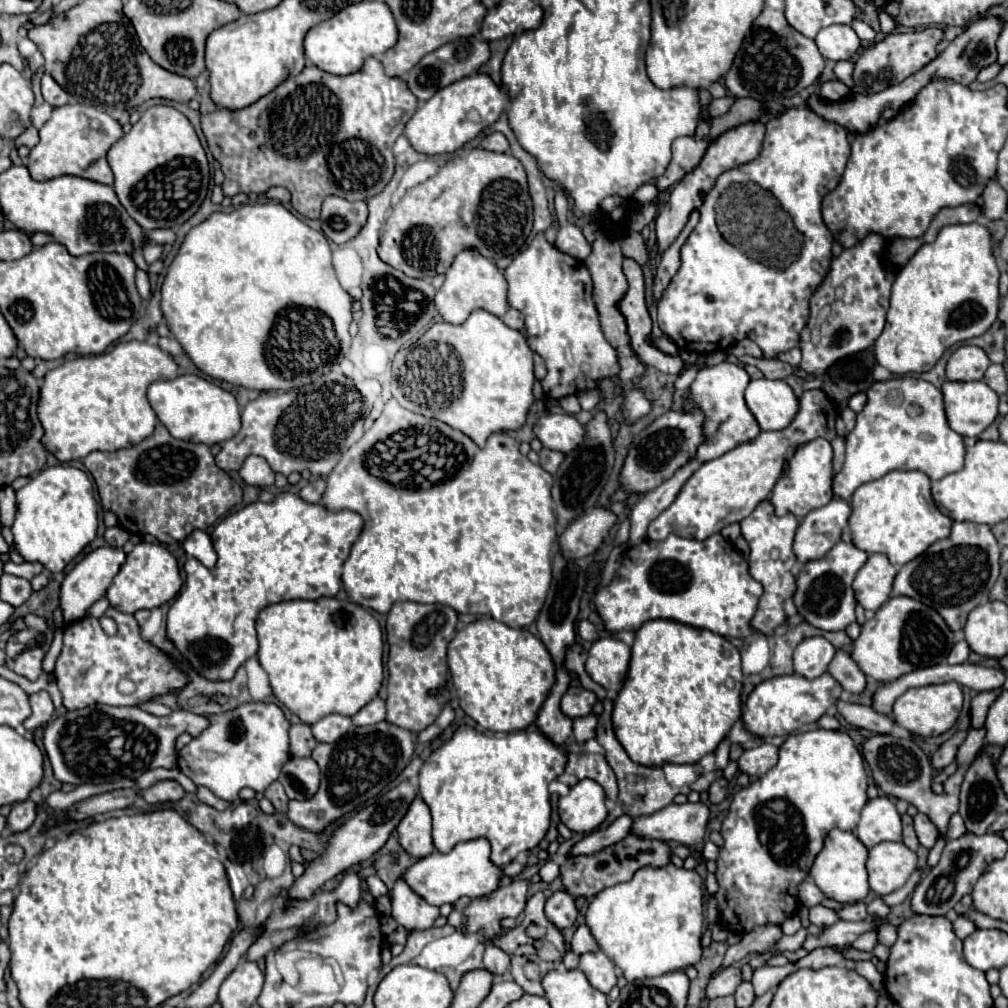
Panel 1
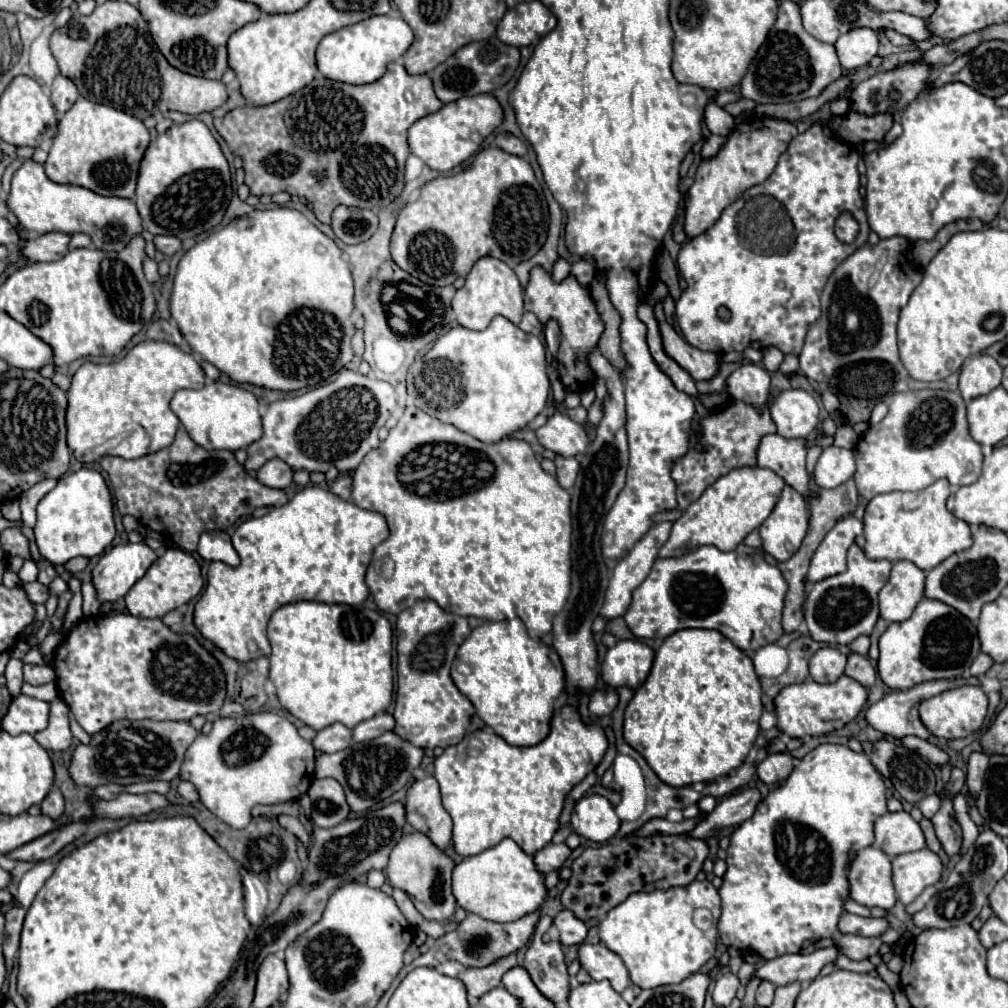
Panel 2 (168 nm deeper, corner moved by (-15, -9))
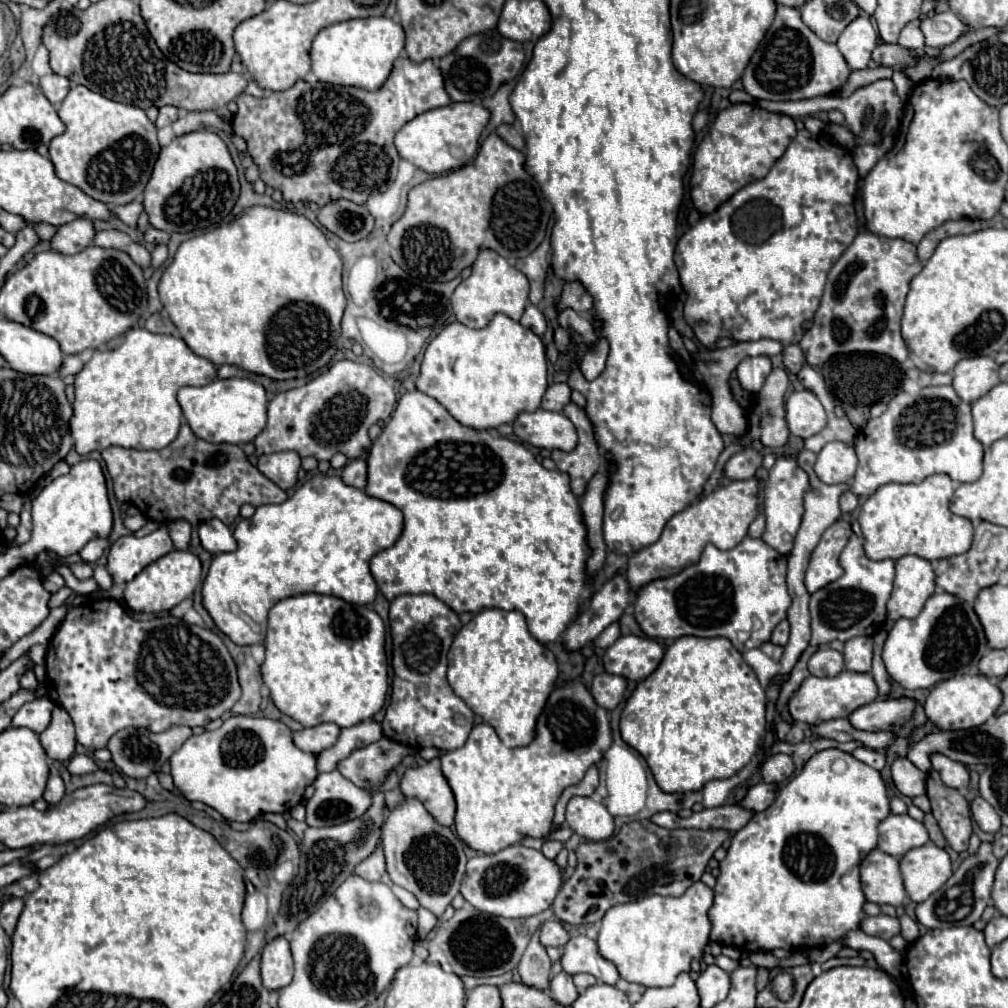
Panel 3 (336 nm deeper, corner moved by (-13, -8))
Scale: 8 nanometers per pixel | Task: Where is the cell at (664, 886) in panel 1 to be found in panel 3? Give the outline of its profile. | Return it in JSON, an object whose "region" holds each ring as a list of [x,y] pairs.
{"region":[[[696,882],[682,896],[646,896],[610,908],[598,934],[598,952],[612,962],[620,978],[642,986],[672,986],[680,972],[690,972],[690,962],[702,958],[708,944],[712,888]]]}

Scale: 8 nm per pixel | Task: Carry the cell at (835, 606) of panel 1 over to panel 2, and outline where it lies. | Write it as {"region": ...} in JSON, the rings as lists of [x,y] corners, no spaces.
{"region":[[[852,545],[848,551],[848,569],[810,587],[804,617],[812,639],[820,643],[850,645],[856,637],[870,635],[878,619],[878,591],[888,581],[890,569],[892,565],[888,561],[868,559],[858,545]]]}

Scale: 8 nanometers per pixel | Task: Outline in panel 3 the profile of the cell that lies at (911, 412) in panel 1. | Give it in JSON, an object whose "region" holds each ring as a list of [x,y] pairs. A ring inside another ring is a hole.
{"region":[[[952,386],[922,388],[914,396],[898,392],[888,410],[860,430],[856,454],[858,470],[852,480],[856,496],[870,496],[890,482],[918,484],[932,474],[948,474],[954,482],[976,482],[982,476],[982,444],[972,434],[970,404],[962,402]],[[946,406],[950,408],[942,418]]]}

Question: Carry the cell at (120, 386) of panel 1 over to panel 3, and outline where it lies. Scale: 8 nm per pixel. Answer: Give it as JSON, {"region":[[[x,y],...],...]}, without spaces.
{"region":[[[134,326],[124,334],[120,346],[94,350],[90,362],[76,374],[76,400],[70,430],[78,454],[104,450],[108,446],[160,450],[180,430],[182,410],[176,392],[182,386],[204,386],[216,380],[216,364],[196,356],[182,338],[154,334]]]}

